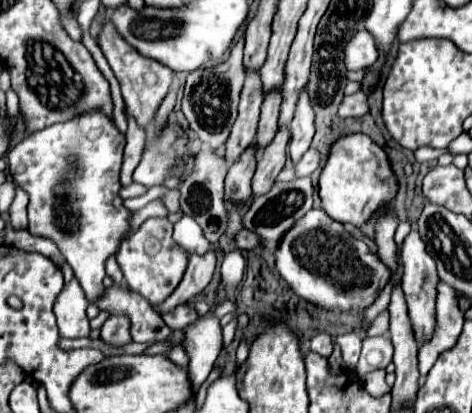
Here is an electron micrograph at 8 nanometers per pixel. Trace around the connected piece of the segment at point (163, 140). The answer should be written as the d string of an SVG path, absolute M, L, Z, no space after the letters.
M168 123L162 135L148 137L142 161L134 171L136 183L142 183L146 187L162 185L164 177L168 177L170 167L174 165L174 157L186 151L186 145L188 145L186 131L182 131L182 137L178 139L176 133L172 133L170 129L180 129L180 127L178 123Z

